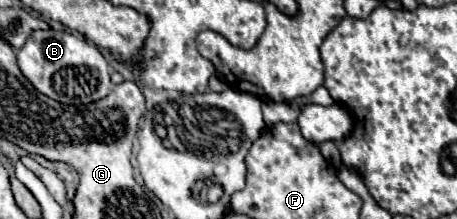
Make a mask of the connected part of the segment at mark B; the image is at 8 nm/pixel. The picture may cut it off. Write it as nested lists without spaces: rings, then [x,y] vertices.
[[[35,31],[17,51],[17,63],[21,73],[39,93],[65,105],[89,105],[103,99],[113,87],[109,79],[109,65],[99,49],[67,31]]]

